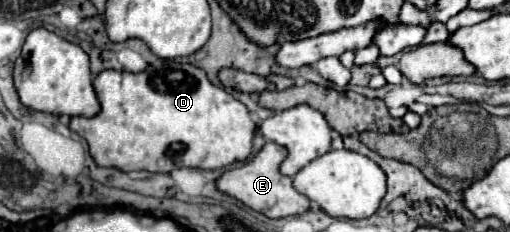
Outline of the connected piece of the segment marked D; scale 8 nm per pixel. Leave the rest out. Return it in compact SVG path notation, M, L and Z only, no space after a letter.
M173 62L173 68L163 64L161 70L149 68L143 72L103 70L95 76L93 88L101 104L101 112L93 118L73 116L69 128L87 140L89 152L97 166L117 168L123 172L171 172L175 168L215 170L241 162L251 154L255 122L251 120L247 108L223 88L211 84L205 72L193 64Z

